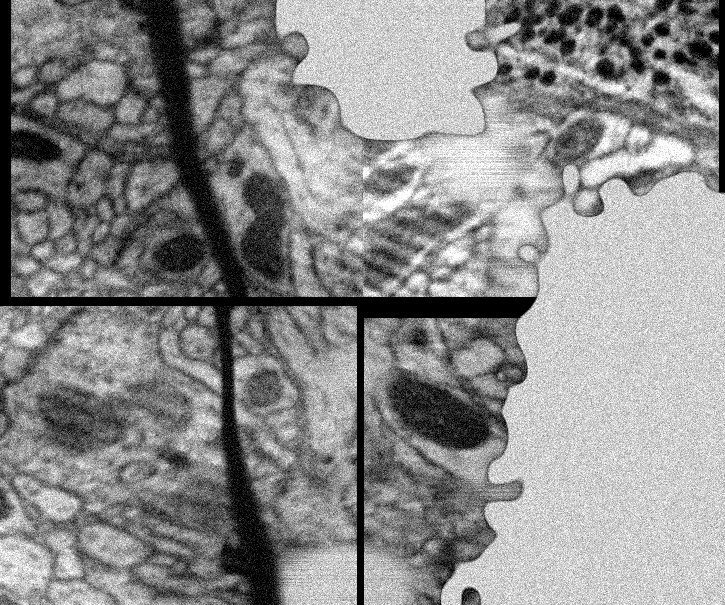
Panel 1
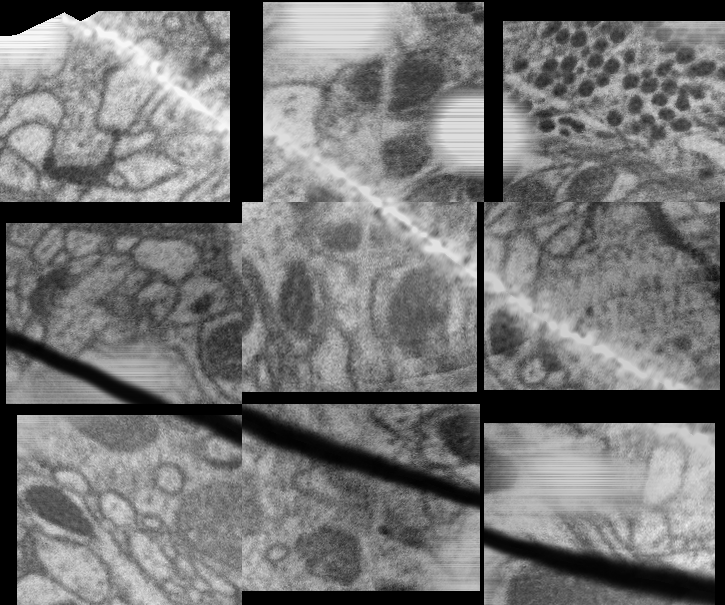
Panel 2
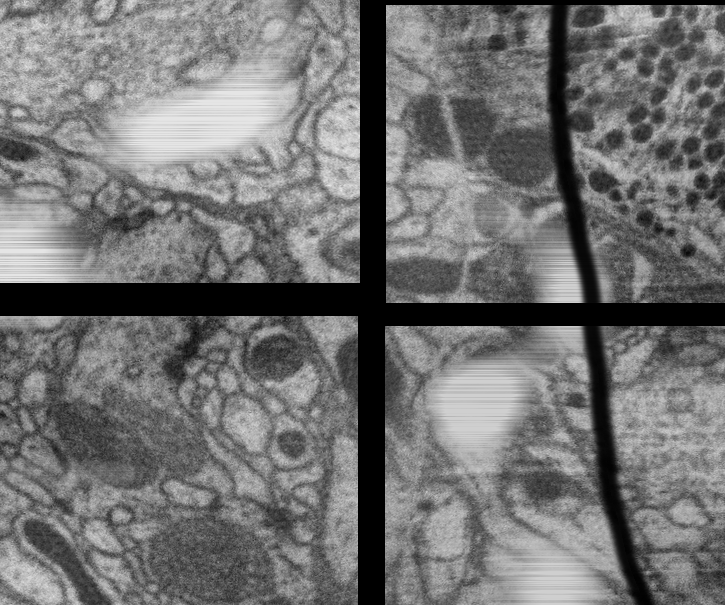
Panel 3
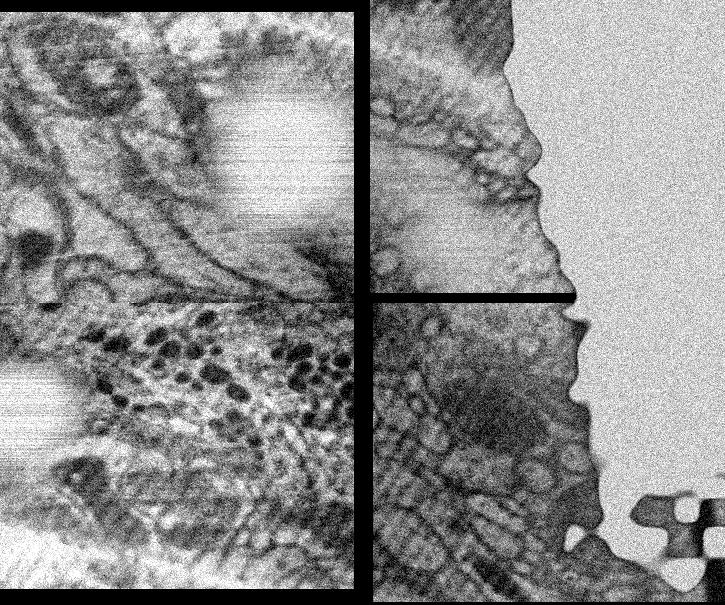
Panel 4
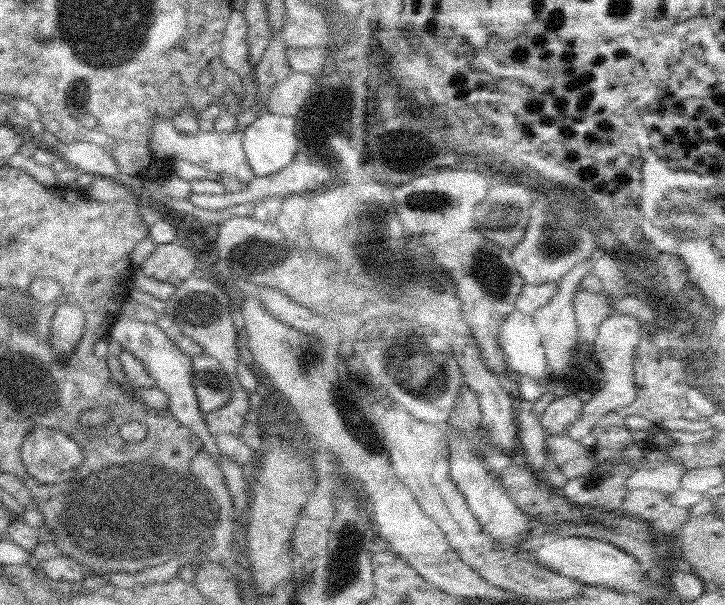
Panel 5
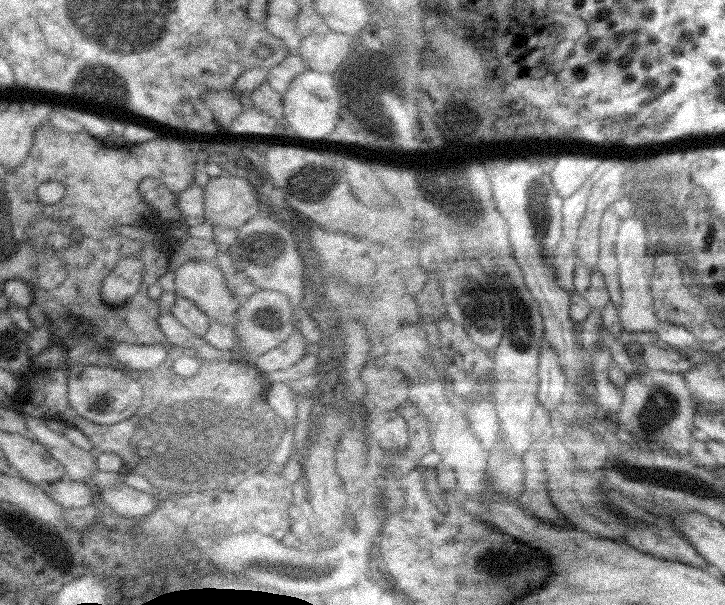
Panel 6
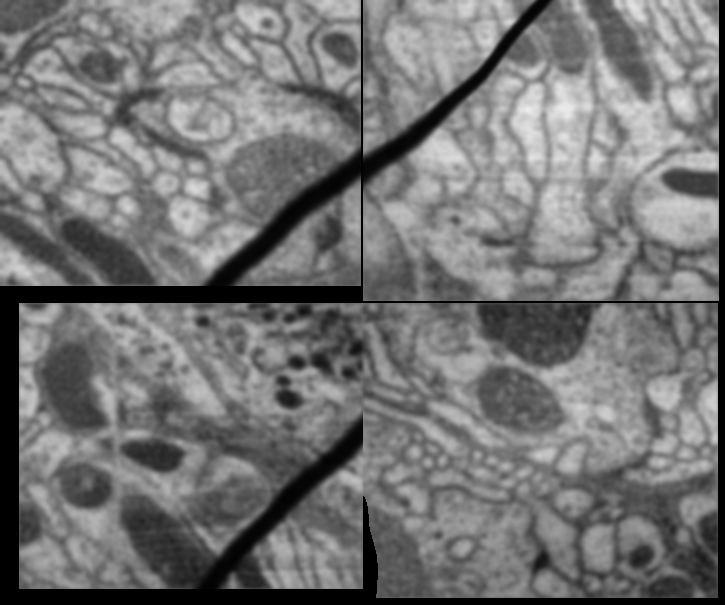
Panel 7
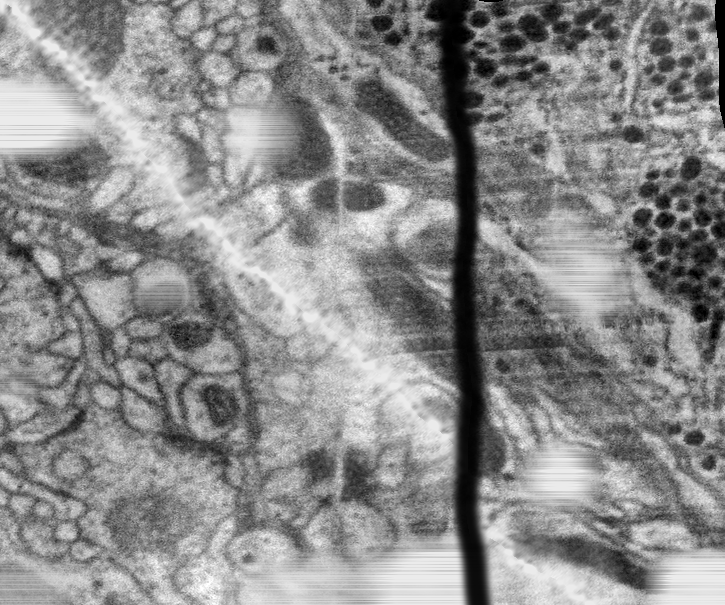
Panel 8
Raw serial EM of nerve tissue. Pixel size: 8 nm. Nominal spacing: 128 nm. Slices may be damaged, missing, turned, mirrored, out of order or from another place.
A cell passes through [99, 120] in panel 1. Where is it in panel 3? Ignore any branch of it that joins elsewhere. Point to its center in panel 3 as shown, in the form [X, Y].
[74, 137]

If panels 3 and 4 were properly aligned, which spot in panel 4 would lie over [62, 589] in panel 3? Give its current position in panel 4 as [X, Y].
[459, 562]

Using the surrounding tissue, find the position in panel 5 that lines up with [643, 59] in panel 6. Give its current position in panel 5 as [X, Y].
[588, 125]

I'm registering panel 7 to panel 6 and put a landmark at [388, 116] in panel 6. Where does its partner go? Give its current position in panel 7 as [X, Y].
[93, 399]

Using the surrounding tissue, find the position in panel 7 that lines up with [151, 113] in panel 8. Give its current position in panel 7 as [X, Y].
[630, 380]

